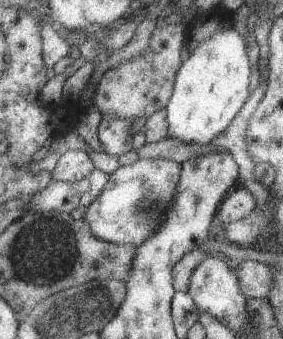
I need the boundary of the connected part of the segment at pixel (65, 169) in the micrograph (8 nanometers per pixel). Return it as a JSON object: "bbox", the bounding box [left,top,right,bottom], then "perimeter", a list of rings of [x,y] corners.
{"bbox":[51,150,94,182],"perimeter":[[[69,150],[59,156],[51,175],[54,181],[74,182],[88,178],[94,169],[92,159],[86,151]]]}

